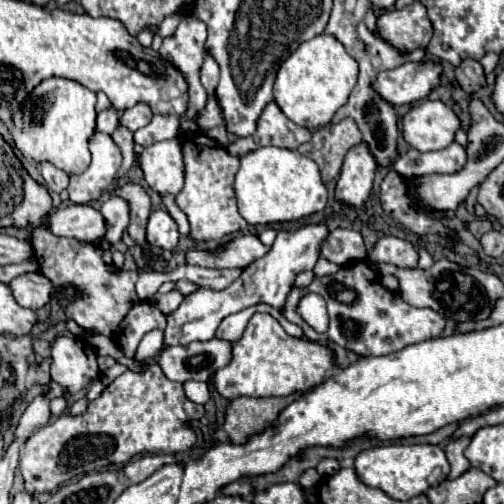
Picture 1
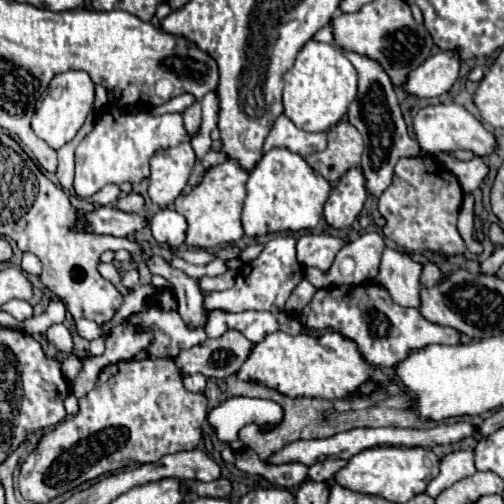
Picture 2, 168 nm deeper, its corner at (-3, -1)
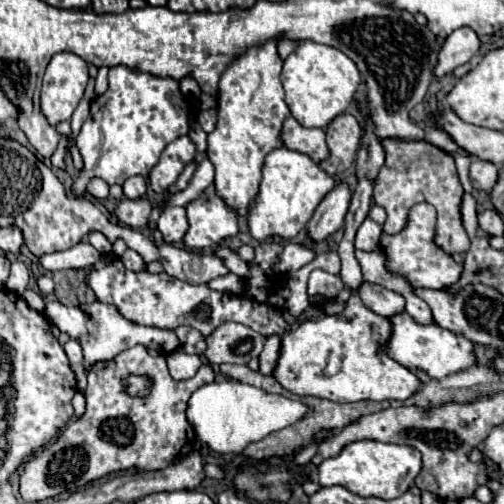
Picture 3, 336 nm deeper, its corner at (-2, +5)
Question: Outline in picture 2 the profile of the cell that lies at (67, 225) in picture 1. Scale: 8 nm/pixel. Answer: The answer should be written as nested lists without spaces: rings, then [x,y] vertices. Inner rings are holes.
[[[100,206],[94,212],[84,214],[84,220],[86,220],[86,230],[110,236],[130,236],[148,224],[144,216],[122,212],[114,206]]]

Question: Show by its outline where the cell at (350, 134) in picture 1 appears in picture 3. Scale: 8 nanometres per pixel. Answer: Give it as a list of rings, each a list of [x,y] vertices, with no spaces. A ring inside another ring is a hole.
[[[339,114],[327,126],[327,146],[329,156],[319,162],[319,166],[329,174],[337,176],[343,174],[347,168],[353,166],[355,154],[361,142],[361,126],[351,114]]]

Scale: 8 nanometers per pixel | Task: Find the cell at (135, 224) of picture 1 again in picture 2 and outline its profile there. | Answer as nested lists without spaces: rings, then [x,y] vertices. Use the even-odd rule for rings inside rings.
[[[152,256],[148,260],[148,268],[152,270],[152,274],[164,276],[174,286],[176,300],[178,300],[178,314],[182,316],[184,324],[188,328],[202,328],[204,326],[204,306],[202,306],[204,294],[200,292],[198,282],[184,276],[184,272],[172,268],[164,258],[158,258],[158,256]]]

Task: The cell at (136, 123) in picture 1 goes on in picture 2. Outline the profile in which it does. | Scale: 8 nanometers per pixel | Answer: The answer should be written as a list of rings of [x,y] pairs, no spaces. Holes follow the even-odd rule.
[[[180,94],[176,98],[170,98],[166,104],[154,108],[154,114],[166,114],[166,112],[184,112],[188,106],[192,106],[196,102],[196,98],[192,94]]]

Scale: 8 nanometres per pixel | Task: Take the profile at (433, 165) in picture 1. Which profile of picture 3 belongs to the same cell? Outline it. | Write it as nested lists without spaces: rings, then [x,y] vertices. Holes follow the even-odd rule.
[[[473,158],[471,168],[469,168],[469,176],[471,176],[473,188],[489,192],[497,182],[497,172],[499,172],[499,168],[493,162],[487,162],[487,160],[481,160],[481,158]]]

